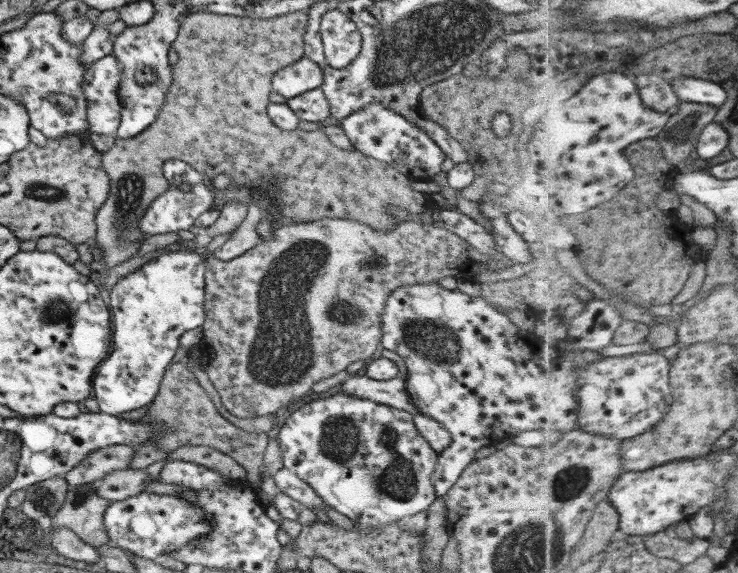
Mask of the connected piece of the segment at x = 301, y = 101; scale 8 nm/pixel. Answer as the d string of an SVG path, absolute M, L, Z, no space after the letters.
M321 87L287 99L286 103L296 113L299 120L324 121L330 112L328 101Z

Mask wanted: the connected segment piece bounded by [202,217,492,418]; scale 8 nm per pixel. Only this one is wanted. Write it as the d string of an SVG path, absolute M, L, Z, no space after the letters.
M323 218L316 219L309 223L295 223L284 225L273 232L271 238L261 240L254 248L247 250L244 254L237 256L232 260L218 260L212 256L216 249L232 237L231 234L218 234L212 238L207 245L207 250L202 250L202 259L205 259L205 286L208 294L204 299L205 321L202 329L204 346L206 346L206 362L203 362L204 370L207 372L209 381L212 382L216 391L220 395L220 402L224 408L234 416L240 418L256 418L265 414L274 414L281 406L286 406L296 398L304 396L311 388L322 378L328 378L333 374L338 374L342 370L359 360L366 362L376 357L380 351L380 340L382 339L382 315L386 304L386 299L397 288L412 284L426 284L437 282L446 276L458 278L460 274L468 276L470 270L474 272L483 270L492 262L488 255L482 254L477 248L468 244L461 236L452 234L449 230L438 228L408 220L396 223L391 229L382 231L380 229L370 228L367 224L360 224L357 220L348 220L347 218Z

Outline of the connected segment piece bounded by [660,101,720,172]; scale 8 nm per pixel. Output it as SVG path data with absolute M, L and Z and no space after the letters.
M683 101L680 110L671 116L671 122L662 134L662 148L670 156L675 171L686 170L685 164L697 150L703 130L717 120L720 108L713 104Z

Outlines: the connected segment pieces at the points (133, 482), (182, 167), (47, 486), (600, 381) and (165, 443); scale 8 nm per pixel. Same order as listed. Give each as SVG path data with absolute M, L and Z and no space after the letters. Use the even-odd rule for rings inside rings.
M116 470L103 479L93 481L97 495L110 502L121 501L144 491L146 484L161 482L159 477L149 479L145 470Z
M167 160L163 164L163 175L169 182L169 189L150 203L139 220L139 227L146 235L188 230L203 212L210 209L214 202L215 188L212 184L212 178L204 173L196 172L196 169L192 168L192 165L187 161ZM182 185L188 186L188 189L181 190Z
M52 476L48 480L27 486L24 502L19 507L28 518L53 516L68 500L69 489L70 485L64 476Z
M646 354L634 356L634 372L630 376L630 356L624 358L608 357L590 367L586 367L580 375L582 398L580 404L579 428L601 433L604 437L615 437L628 440L643 435L652 430L670 414L670 408L675 400L675 390L672 386L672 364L666 360L654 360L648 368L644 364ZM636 356L642 356L636 364ZM668 380L670 384L660 384Z
M178 362L178 364L171 364L169 366L167 371L163 374L157 397L148 405L148 411L141 420L143 422L157 422L157 424L161 424L161 426L165 428L165 433L147 442L148 446L159 446L159 448L168 450L170 453L183 446L211 446L212 448L226 453L229 458L233 458L236 460L237 464L244 467L247 471L248 482L250 482L253 487L258 488L262 486L262 478L259 470L263 464L264 451L268 444L266 433L249 433L242 431L242 429L232 425L232 423L222 417L218 409L216 409L214 402L210 399L210 396L206 394L199 384L196 375L188 369L185 362Z

